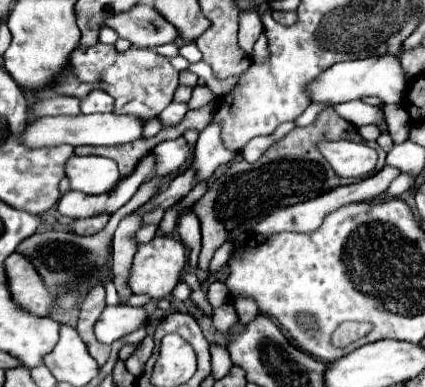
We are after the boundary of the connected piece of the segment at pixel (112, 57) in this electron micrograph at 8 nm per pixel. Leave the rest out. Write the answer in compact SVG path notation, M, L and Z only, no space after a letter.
M99 42L91 48L77 46L69 56L69 64L37 96L83 98L89 94L89 90L101 88L115 98L115 110L113 110L115 114L131 114L147 122L159 116L161 110L171 104L177 86L179 86L177 70L171 66L171 62L165 56L159 56L153 50L139 50L139 48L117 52L115 46Z

